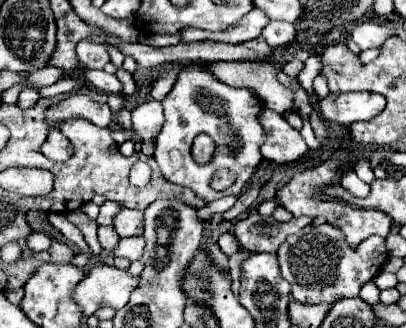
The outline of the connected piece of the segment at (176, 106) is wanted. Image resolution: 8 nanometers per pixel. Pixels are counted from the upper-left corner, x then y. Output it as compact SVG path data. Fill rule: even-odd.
M190 63L186 67L182 65L176 85L172 93L162 101L162 105L166 121L156 137L156 151L154 151L154 159L160 167L162 177L170 183L190 187L196 193L196 197L204 199L206 203L216 201L224 195L240 195L264 161L260 145L264 143L266 133L258 121L258 115L262 111L262 101L256 95L252 95L246 87L228 87L226 83L218 81L204 65ZM200 133L210 135L216 143L214 157L204 167L200 167L194 161L190 151L194 137ZM222 167L236 171L238 181L226 191L214 191L210 187L210 179L214 171Z

